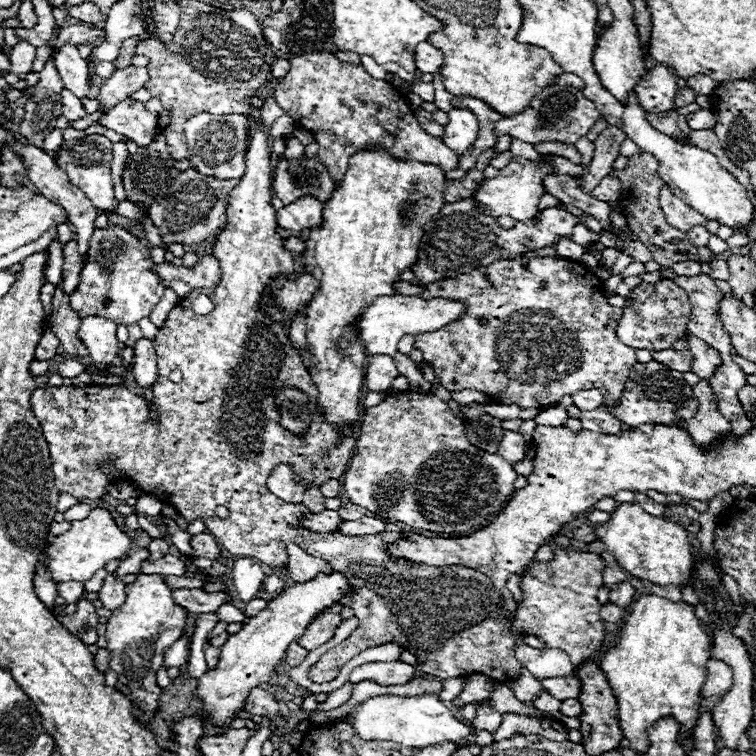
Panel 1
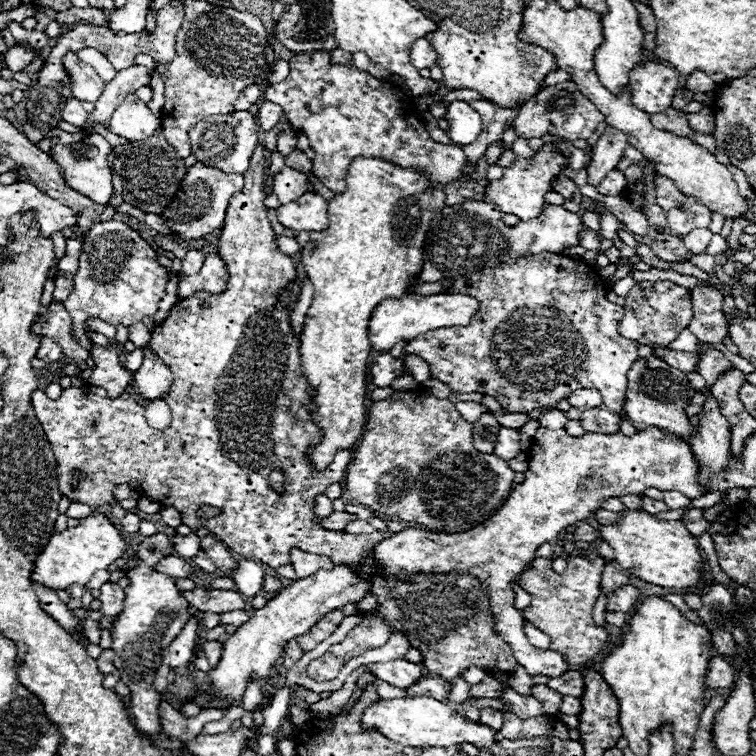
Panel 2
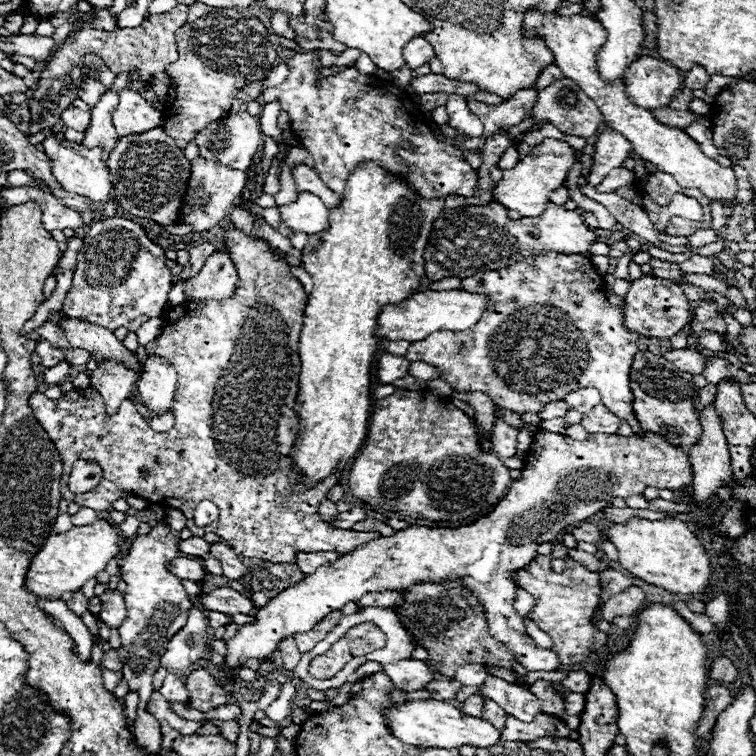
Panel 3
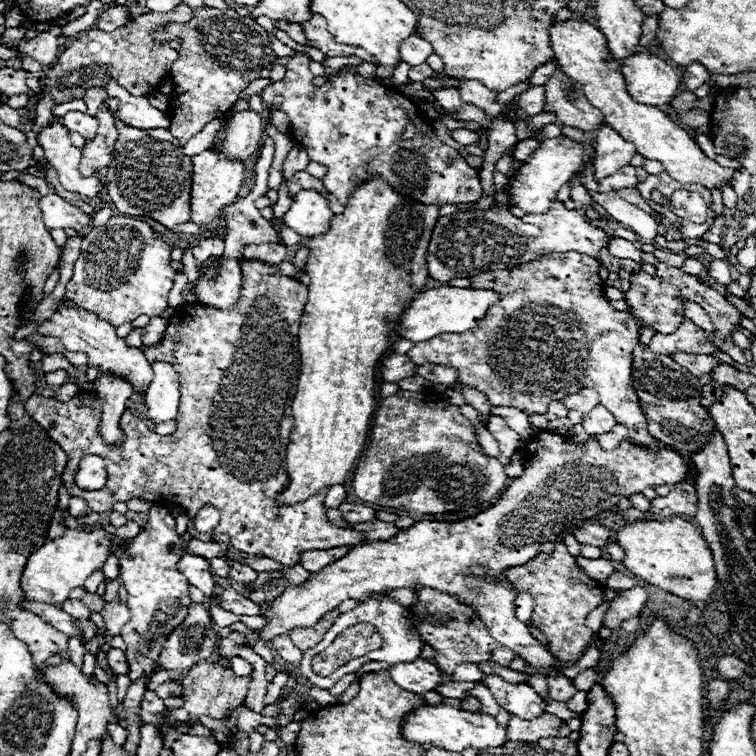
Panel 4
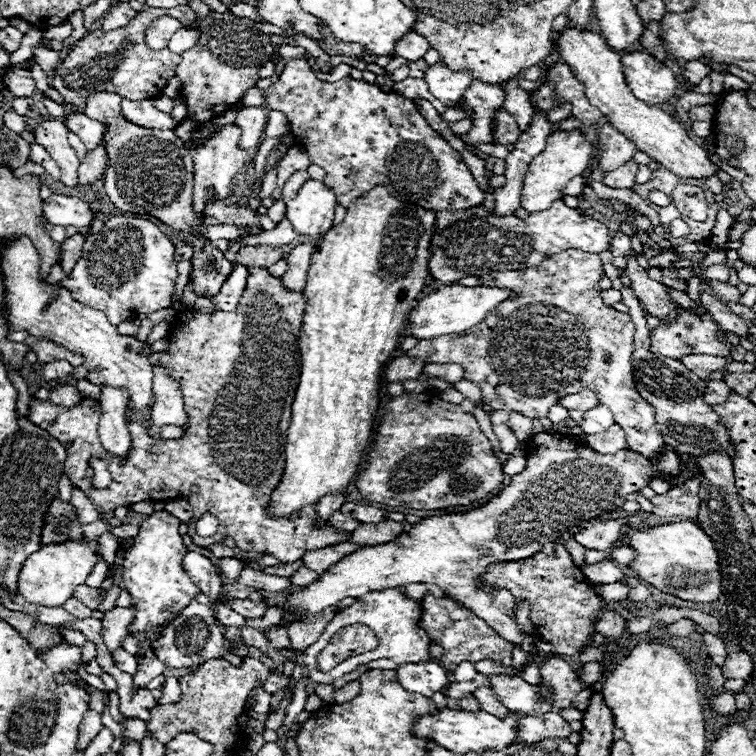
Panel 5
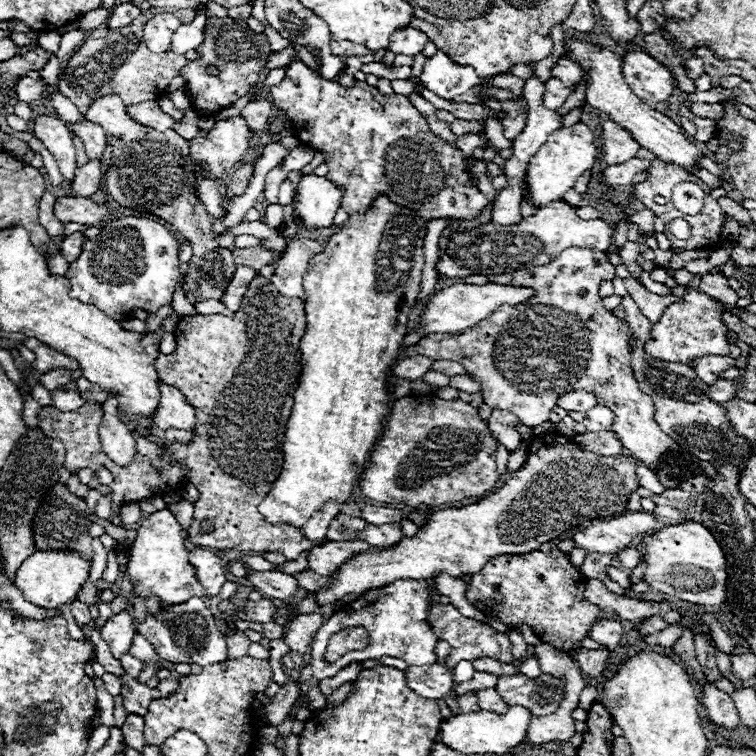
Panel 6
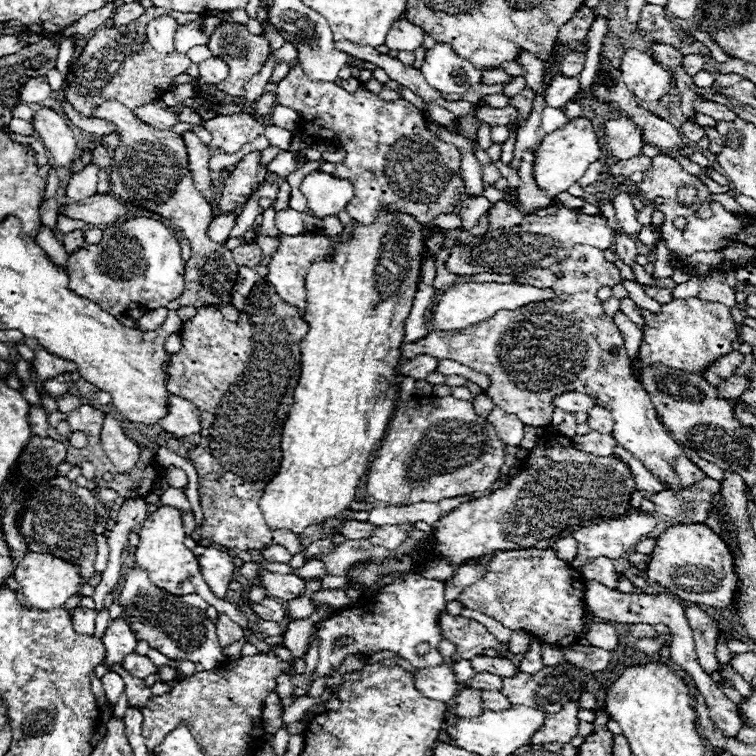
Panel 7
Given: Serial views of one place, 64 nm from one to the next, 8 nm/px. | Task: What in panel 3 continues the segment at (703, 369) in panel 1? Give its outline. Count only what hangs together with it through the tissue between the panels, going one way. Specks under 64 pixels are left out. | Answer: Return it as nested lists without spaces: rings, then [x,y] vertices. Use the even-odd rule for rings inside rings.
[[[710,358],[710,364],[706,366],[706,370],[702,372],[706,376],[706,380],[710,384],[718,384],[722,380],[734,380],[738,384],[746,384],[746,382],[752,382],[752,376],[732,364],[728,364],[726,360],[722,358]]]

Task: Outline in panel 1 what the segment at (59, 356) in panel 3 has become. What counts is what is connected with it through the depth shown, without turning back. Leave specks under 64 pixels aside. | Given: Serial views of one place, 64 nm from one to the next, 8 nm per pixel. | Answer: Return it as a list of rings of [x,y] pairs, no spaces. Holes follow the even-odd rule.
[[[46,330],[44,334],[42,334],[42,338],[40,338],[40,342],[38,342],[38,348],[36,348],[36,360],[52,360],[58,352],[58,346],[60,346],[60,342],[58,342],[58,338],[50,332],[50,330]]]

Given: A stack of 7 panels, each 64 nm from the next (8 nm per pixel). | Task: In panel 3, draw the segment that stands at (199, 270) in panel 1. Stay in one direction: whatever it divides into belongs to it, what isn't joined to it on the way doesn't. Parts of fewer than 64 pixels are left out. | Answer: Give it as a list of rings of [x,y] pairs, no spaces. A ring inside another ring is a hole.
[[[216,252],[212,254],[204,268],[194,276],[194,278],[188,278],[186,284],[184,284],[184,292],[186,292],[186,298],[188,300],[216,300],[216,302],[222,302],[222,300],[228,300],[232,294],[234,294],[234,288],[236,288],[236,266],[232,262],[232,258],[226,254],[226,252]]]

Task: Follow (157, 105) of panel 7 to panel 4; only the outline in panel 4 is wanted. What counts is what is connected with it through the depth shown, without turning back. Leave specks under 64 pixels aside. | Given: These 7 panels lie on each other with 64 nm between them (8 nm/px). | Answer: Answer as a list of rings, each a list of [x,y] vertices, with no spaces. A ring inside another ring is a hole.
[[[114,79],[107,82],[106,92],[110,96],[116,96],[120,100],[118,106],[118,116],[122,122],[126,122],[128,126],[134,128],[142,128],[142,130],[150,130],[150,128],[168,128],[171,119],[164,112],[156,110],[148,98],[134,98],[130,96],[124,88],[120,88]]]

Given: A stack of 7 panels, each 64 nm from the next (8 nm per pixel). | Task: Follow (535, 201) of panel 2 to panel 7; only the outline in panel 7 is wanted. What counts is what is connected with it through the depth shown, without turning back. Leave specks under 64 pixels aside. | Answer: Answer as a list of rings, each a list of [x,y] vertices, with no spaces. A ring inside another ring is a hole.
[[[578,116],[574,120],[570,120],[566,126],[546,134],[546,138],[542,140],[540,148],[536,150],[536,162],[534,162],[534,178],[538,182],[540,188],[544,188],[552,198],[562,192],[568,190],[576,180],[580,180],[586,172],[586,168],[600,160],[602,152],[598,146],[598,138],[594,132],[594,126],[588,118]]]

